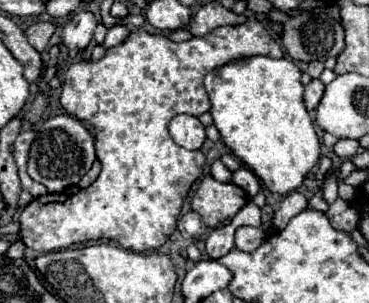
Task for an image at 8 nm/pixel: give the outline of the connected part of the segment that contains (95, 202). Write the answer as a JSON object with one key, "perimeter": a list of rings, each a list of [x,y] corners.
{"perimeter":[[[250,16],[244,24],[222,26],[224,30],[212,30],[206,36],[192,38],[188,42],[172,42],[164,34],[148,34],[142,28],[130,32],[128,38],[108,48],[106,56],[98,62],[76,62],[68,68],[60,102],[64,110],[82,122],[88,122],[96,130],[96,154],[102,160],[102,172],[88,188],[76,194],[44,194],[34,198],[20,214],[20,240],[46,254],[50,250],[70,248],[72,244],[84,244],[90,240],[106,238],[118,242],[126,250],[150,252],[160,248],[170,234],[176,230],[176,220],[184,198],[188,196],[192,184],[200,178],[206,156],[200,150],[186,150],[170,142],[168,122],[176,114],[200,116],[210,110],[210,100],[204,90],[204,76],[232,60],[248,56],[270,56],[282,58],[282,48],[266,32],[266,28]]]}

